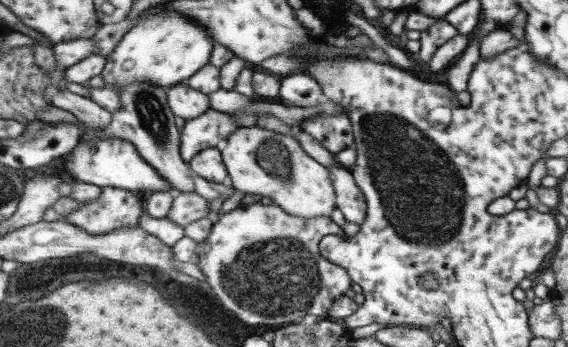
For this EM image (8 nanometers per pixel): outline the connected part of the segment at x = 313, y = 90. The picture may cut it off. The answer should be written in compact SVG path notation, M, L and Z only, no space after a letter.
M297 73L281 79L280 98L282 102L297 107L313 107L319 104L324 92L311 75Z

